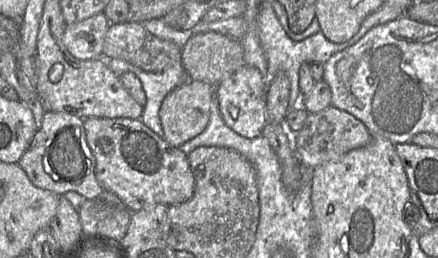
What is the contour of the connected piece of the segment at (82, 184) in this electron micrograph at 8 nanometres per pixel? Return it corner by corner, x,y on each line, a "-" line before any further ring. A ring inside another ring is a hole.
45,111
41,127
18,165
35,186
57,195
75,191
86,199
98,199
104,190
95,176
95,158
86,140
84,119
69,113

